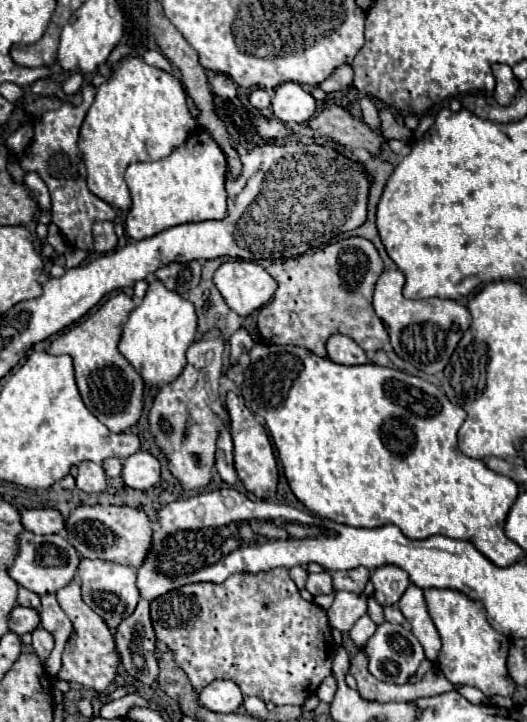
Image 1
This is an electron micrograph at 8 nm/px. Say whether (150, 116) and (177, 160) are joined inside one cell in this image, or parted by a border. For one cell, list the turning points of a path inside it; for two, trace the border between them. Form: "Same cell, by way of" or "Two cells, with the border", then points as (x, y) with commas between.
Two cells, with the border (126, 181), (125, 172), (132, 163), (154, 162), (168, 157), (176, 147), (183, 145), (187, 134), (197, 126)

